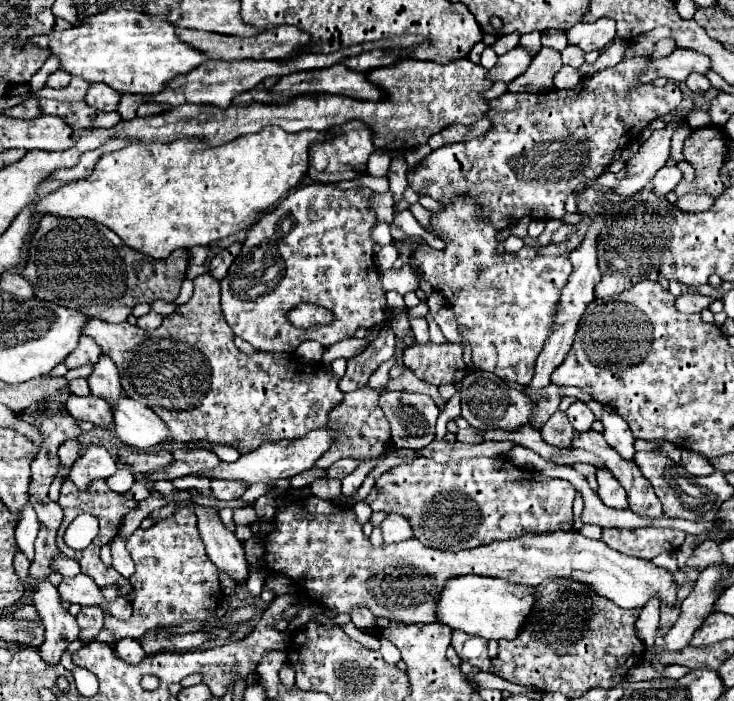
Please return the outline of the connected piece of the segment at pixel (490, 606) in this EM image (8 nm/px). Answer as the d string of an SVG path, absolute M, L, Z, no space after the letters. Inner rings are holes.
M475 574L459 576L447 580L447 586L441 592L441 600L437 604L437 618L449 628L475 634L485 640L513 640L533 612L535 602L537 592L533 586L513 584L501 578L483 578Z

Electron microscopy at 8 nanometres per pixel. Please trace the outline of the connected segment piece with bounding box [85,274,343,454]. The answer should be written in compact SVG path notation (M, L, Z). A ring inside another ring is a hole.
M209 274L193 280L195 290L185 306L179 306L169 314L157 330L141 330L129 322L109 324L91 318L85 324L85 334L91 336L115 362L123 392L131 400L141 400L153 408L153 412L169 426L169 440L165 444L185 444L191 440L209 440L215 444L227 444L247 454L259 448L263 442L301 438L309 430L323 428L327 414L343 400L339 390L339 378L333 376L331 368L321 362L301 362L295 354L273 354L255 352L243 354L233 344L233 330L225 322L219 302L219 282Z

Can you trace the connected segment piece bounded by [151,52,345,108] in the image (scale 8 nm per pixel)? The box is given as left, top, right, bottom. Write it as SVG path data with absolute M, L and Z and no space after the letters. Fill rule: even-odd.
M335 52L335 54L303 54L291 62L277 62L277 60L235 60L235 62L223 62L223 60L209 60L209 64L201 64L201 68L195 68L193 72L185 76L177 76L169 88L157 92L151 96L153 102L157 104L167 104L167 106L179 106L179 104L213 104L217 108L227 108L231 100L245 92L255 88L259 82L265 78L283 78L287 74L299 72L299 70L317 70L317 68L327 68L345 58L345 52Z

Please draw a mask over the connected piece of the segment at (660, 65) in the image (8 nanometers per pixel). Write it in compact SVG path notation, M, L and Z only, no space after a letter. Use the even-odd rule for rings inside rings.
M677 48L675 52L671 52L667 58L659 58L659 60L651 60L649 68L645 70L645 74L639 78L641 84L645 82L653 82L655 78L669 78L673 82L685 82L687 76L691 72L699 72L705 74L709 70L709 58L693 52L693 50L681 50Z

